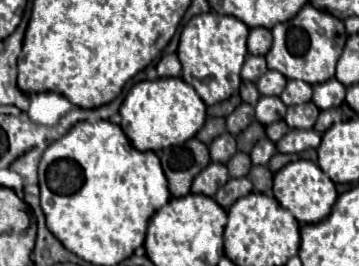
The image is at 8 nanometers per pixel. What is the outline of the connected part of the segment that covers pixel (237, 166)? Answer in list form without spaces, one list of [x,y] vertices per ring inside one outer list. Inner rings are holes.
[[[236,152],[236,154],[232,156],[232,160],[228,160],[226,166],[228,166],[230,178],[242,178],[242,176],[246,176],[246,174],[250,172],[252,162],[250,162],[250,156],[248,156],[248,154]]]

